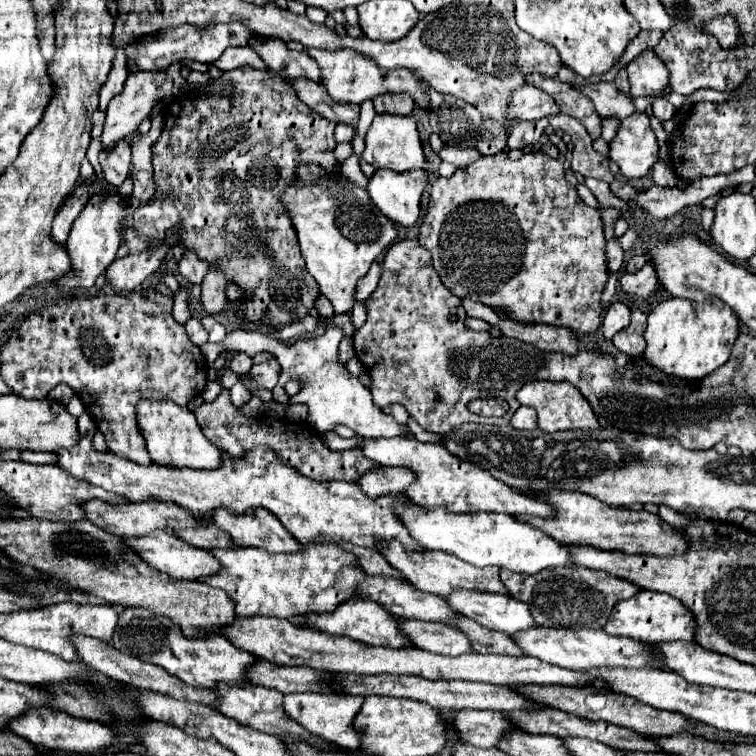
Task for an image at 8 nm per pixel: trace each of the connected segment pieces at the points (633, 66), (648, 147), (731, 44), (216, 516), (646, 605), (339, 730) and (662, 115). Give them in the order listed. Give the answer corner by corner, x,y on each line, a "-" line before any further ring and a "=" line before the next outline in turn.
651,50
631,60
627,64
627,72
629,72
629,84
631,84
633,98
661,94
665,92
669,84
669,72
665,64
=
635,112
621,120
617,136
609,142
609,160
619,166
625,178
641,178
657,160
657,150
657,138
647,114
=
721,14
721,16
715,16
713,20
707,20
703,24
705,32
709,32
711,36
717,38
717,42
721,42
721,48
725,50
733,50
739,46
739,24
737,24
737,18
733,14
=
225,508
213,512
213,524
233,536
235,546
253,546
267,552
295,554
301,544
281,526
281,522
265,508
255,508
247,514
233,514
=
641,590
631,600
623,600
613,608
613,614
609,622
605,624
605,632
615,636
631,636
637,640
649,640
655,644
661,642
675,642
675,640
689,640
695,642
697,622
693,620
693,614
671,596
657,594
657,592
645,592
=
305,692
305,694
287,694
283,708
295,722
299,722
311,734
317,734
329,742
335,742
341,748
357,750
361,746
363,732
353,724
353,720
355,720
357,712
361,710
363,700
365,700
363,696
335,696
335,694
323,696
323,694
=
657,98
657,100
653,102
653,112
655,112
655,118
657,118
659,122
667,122
667,120
671,120
671,118
675,116
677,108
675,108
669,100

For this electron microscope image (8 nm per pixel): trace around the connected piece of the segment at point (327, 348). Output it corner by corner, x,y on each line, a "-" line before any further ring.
329,328
325,334
311,338
311,340
299,340
291,346
273,340
267,334
261,332
243,332
235,330
225,336
221,344
203,344
201,352
207,358
207,362
213,362
221,350
235,350
245,352
249,356
255,356
261,350
269,350
275,354
275,358
281,364
281,376
279,386
285,386
287,380
303,380
305,390
301,390
297,396
293,396
293,402
305,402
309,408
309,422
315,424
319,432
331,432
337,424
343,424
351,428
355,434
365,438
389,438
389,436
411,436
409,430
393,420
393,416
385,414
381,408
377,408
371,400
369,388
365,388
357,376
351,376
343,364
337,362
337,346
341,342
341,330

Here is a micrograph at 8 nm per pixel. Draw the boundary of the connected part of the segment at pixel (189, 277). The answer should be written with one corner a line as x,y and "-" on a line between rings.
185,252
179,260
179,272
189,284
201,284
209,272
209,264
201,262
193,252

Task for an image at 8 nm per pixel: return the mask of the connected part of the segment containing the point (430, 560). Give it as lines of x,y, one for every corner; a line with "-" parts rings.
391,542
389,548
385,548
385,554
383,556
415,588
419,588
423,592
437,594
441,598
447,598
451,594
451,590
479,590
479,592
489,592
489,594
495,594
495,592
507,594
505,592
505,586
499,580
499,568
493,568
493,566
475,568
475,566
465,564
463,560
457,560
455,556
449,556
445,552
431,552
431,550
425,550
425,552
409,552
399,542

